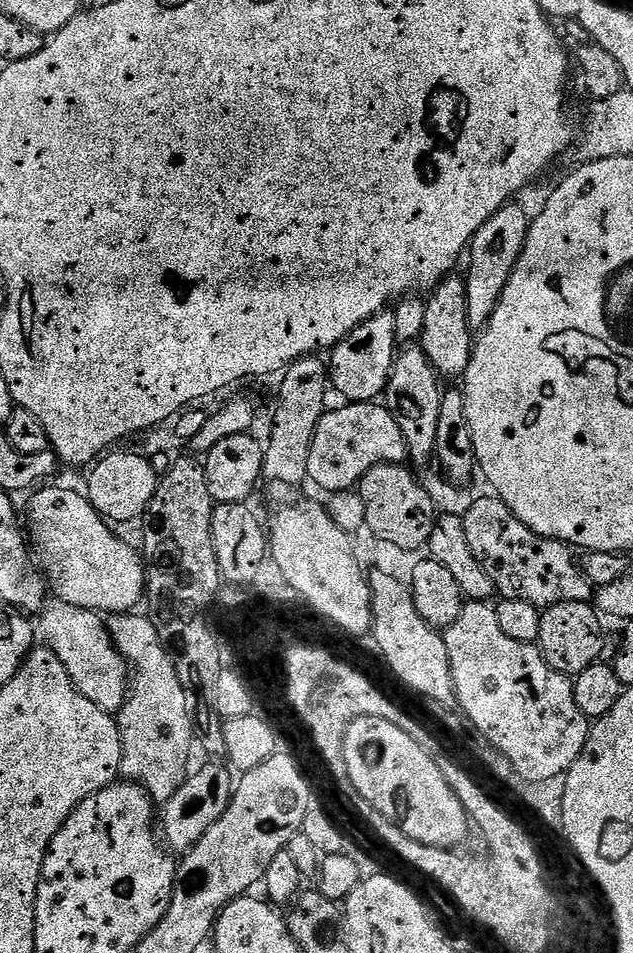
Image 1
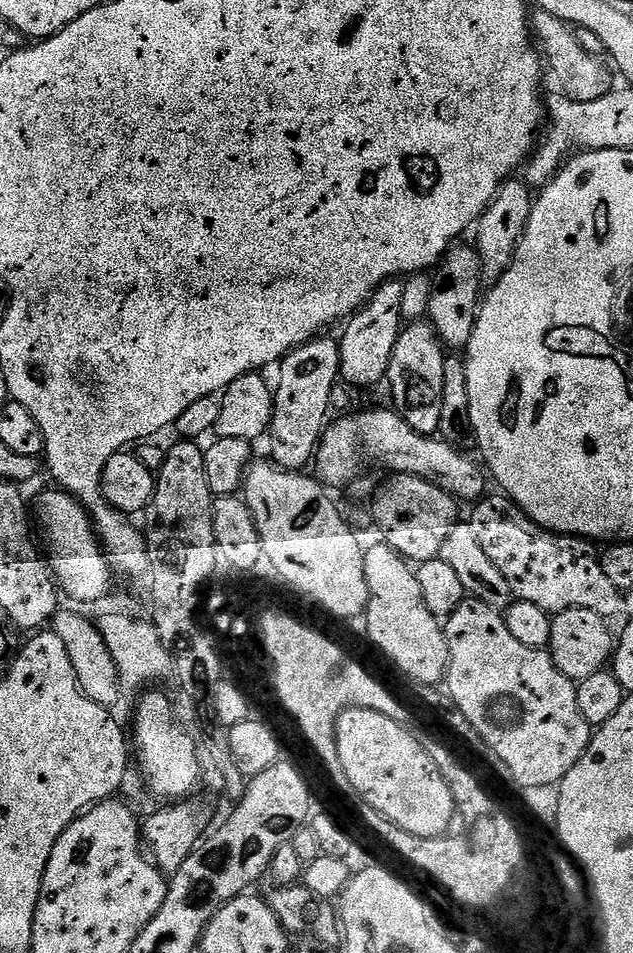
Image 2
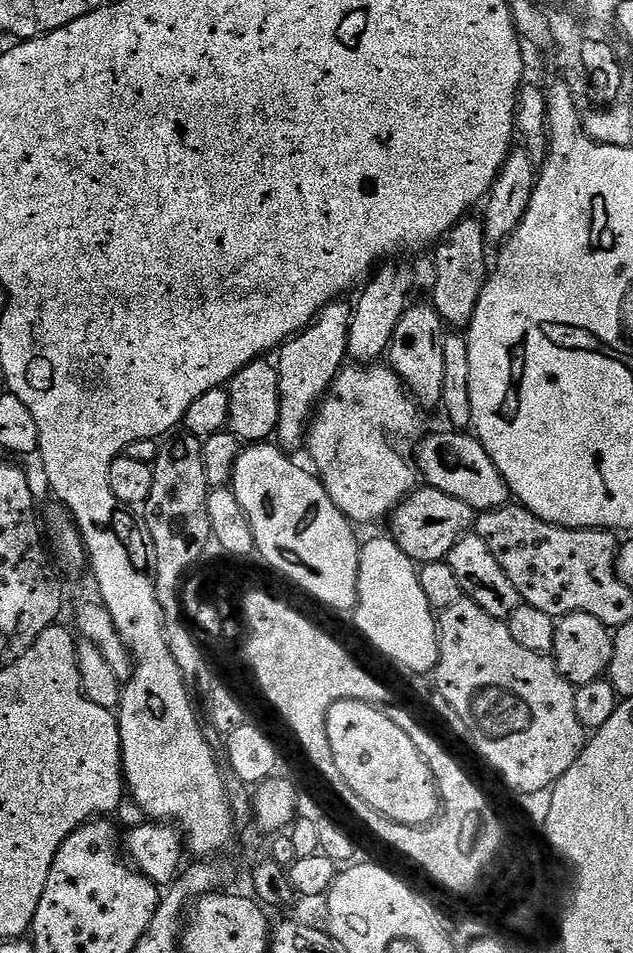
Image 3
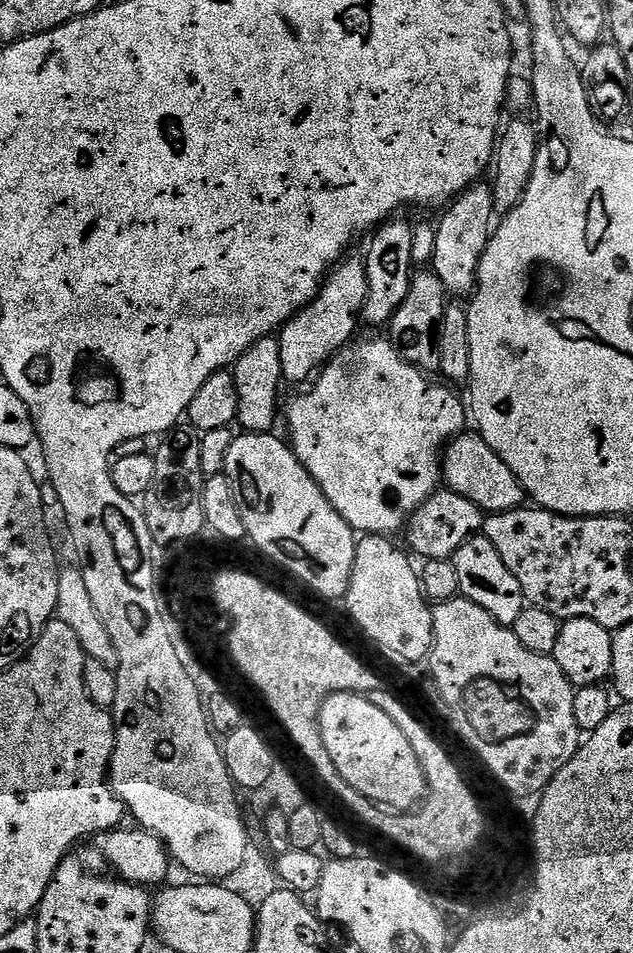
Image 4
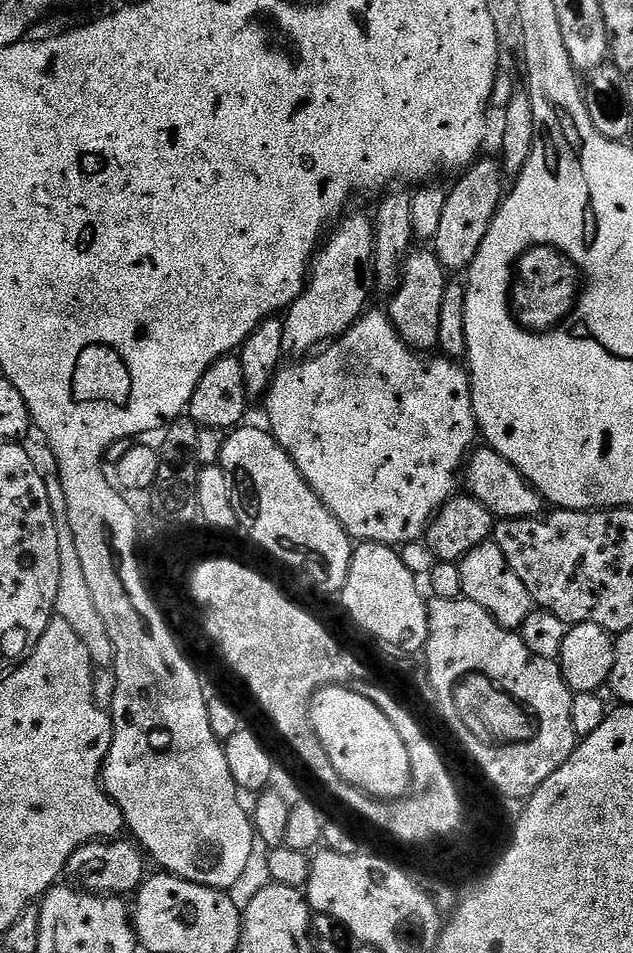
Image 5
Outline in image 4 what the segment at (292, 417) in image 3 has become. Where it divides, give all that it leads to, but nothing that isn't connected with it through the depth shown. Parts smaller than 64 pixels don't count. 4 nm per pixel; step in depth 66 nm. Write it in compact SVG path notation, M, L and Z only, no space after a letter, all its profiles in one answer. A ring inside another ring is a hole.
M351 256L341 260L328 273L317 296L279 329L282 374L287 383L311 381L337 352L353 343L357 335L356 327L361 327L362 324L363 304L367 296L367 266L360 256Z

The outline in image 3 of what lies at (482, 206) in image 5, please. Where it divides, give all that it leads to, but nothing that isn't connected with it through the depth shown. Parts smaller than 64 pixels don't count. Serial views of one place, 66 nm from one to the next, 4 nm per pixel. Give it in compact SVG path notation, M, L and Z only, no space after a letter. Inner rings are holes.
M465 218L456 223L434 248L438 282L430 294L430 303L452 330L464 330L471 324L490 271L490 252L488 256L483 219L472 219Z

